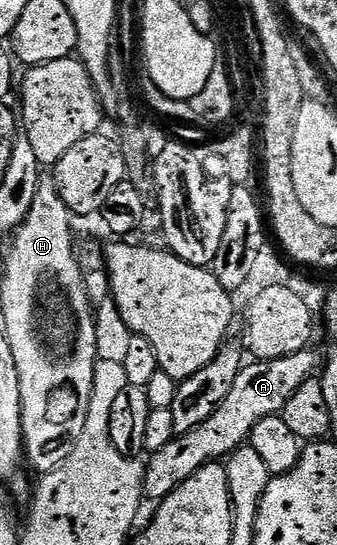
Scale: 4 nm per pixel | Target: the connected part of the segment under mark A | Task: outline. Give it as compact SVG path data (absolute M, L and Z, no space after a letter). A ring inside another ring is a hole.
M304 349L275 360L255 359L246 362L233 382L229 395L204 423L190 433L174 436L171 443L167 443L159 451L148 454L144 462L144 496L148 500L150 497L153 503L160 503L180 481L186 481L196 469L206 463L226 458L240 448L250 438L250 433L259 420L280 414L295 391L318 372L319 357L317 361L316 355L310 351Z

